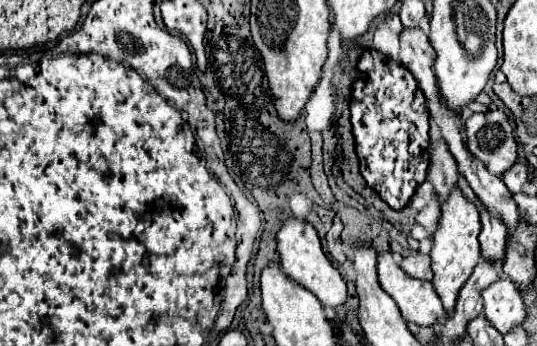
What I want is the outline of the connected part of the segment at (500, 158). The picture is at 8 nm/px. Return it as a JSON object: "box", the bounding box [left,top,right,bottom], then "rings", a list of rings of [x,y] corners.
{"box":[466,110,518,176],"rings":[[[492,110],[466,118],[468,150],[488,168],[490,174],[502,176],[518,158],[518,144],[506,114]]]}

